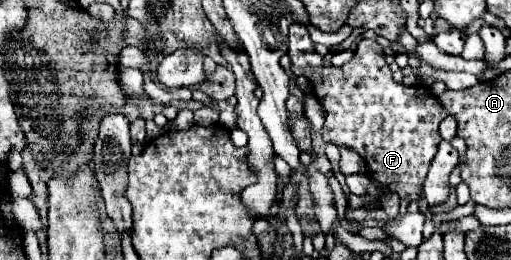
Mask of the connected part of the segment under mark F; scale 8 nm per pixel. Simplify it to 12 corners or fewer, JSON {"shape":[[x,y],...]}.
{"shape":[[289,26],[295,76],[325,110],[323,140],[413,202],[447,118],[425,86],[391,78],[363,38],[325,66]]}

